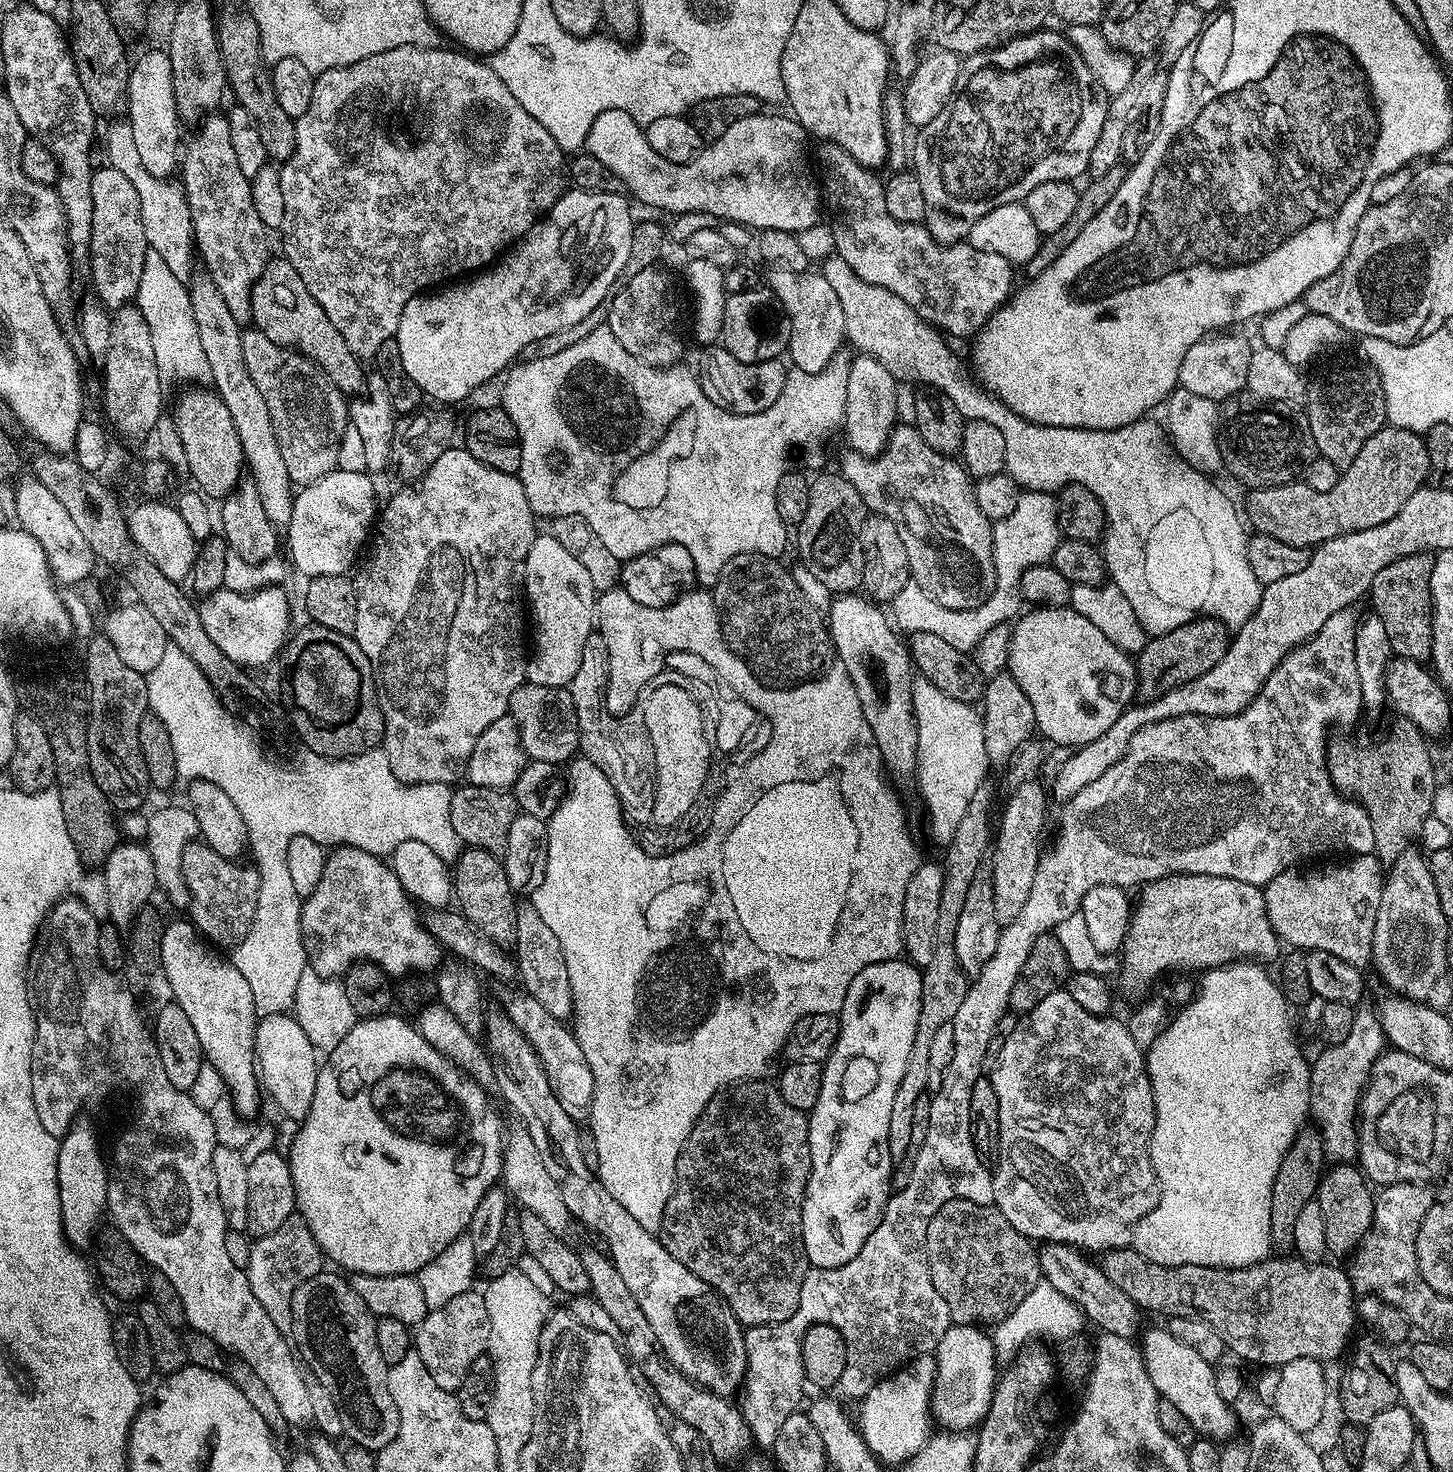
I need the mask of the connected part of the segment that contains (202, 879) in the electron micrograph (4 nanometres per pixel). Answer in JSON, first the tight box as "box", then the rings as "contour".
{"box":[183,842,261,946],"contour":[[[193,842],[183,851],[184,879],[190,892],[190,919],[200,934],[218,946],[235,946],[251,930],[261,888],[260,876],[253,865],[228,860],[212,849],[212,845]]]}

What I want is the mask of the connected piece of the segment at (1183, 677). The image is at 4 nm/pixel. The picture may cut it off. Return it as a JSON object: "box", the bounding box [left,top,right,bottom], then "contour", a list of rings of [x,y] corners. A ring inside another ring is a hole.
{"box":[1135,616,1230,701],"contour":[[[1202,616],[1177,628],[1169,628],[1166,634],[1151,637],[1135,657],[1137,693],[1145,701],[1150,701],[1206,674],[1210,666],[1224,657],[1229,643],[1230,629],[1214,616]]]}

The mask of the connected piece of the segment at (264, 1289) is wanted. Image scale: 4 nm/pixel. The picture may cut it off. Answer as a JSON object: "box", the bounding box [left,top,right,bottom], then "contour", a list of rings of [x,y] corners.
{"box":[246,1218,322,1330],"contour":[[[303,1218],[287,1220],[278,1230],[252,1240],[250,1262],[246,1269],[250,1290],[254,1290],[254,1298],[262,1302],[270,1320],[282,1330],[292,1327],[292,1299],[294,1290],[302,1286],[310,1278],[322,1271],[322,1253],[318,1242]]]}

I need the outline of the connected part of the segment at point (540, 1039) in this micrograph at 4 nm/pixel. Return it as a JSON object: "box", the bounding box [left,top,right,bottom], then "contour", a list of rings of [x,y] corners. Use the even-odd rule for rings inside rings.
{"box":[506,991,594,1122],"contour":[[[517,991],[517,996],[512,996],[506,1005],[506,1011],[524,1031],[528,1041],[534,1046],[538,1058],[548,1075],[550,1086],[566,1109],[566,1114],[577,1122],[584,1122],[592,1115],[592,1099],[594,1098],[594,1074],[590,1072],[590,1062],[586,1062],[586,1054],[582,1054],[582,1046],[578,1046],[575,1031],[565,1021],[556,1020],[542,1002],[538,1002],[527,992]]]}

